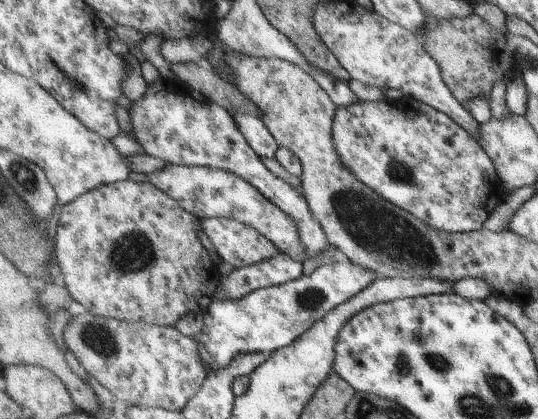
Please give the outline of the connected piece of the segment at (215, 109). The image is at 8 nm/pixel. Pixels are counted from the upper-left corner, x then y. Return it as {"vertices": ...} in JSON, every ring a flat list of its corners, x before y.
{"vertices":[[160,77,148,85,146,93,130,110,132,131,129,133,141,146,140,152,161,159,166,164,193,165,218,168,251,182,263,196,277,204,300,228,300,239,308,252,308,258,323,252,330,241,309,208,301,188,293,189,285,181,271,173,261,162,237,126,233,115,221,104,217,104,200,91,195,91,178,78]]}

